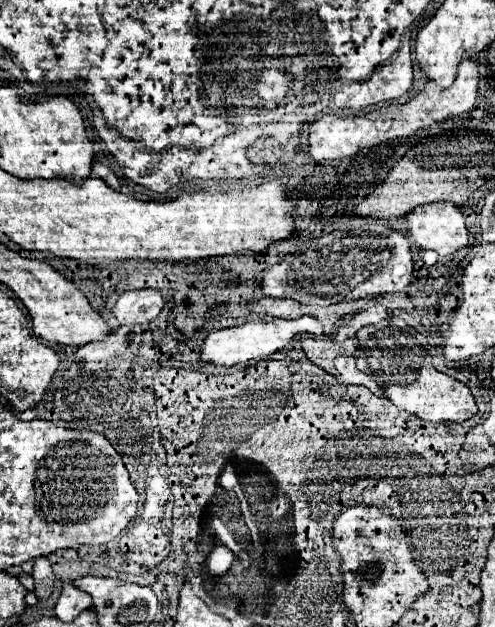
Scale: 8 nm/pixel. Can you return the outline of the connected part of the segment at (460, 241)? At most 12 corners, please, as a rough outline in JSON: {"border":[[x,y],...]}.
{"border":[[451,202],[417,206],[407,236],[447,256],[469,244],[465,216]]}

